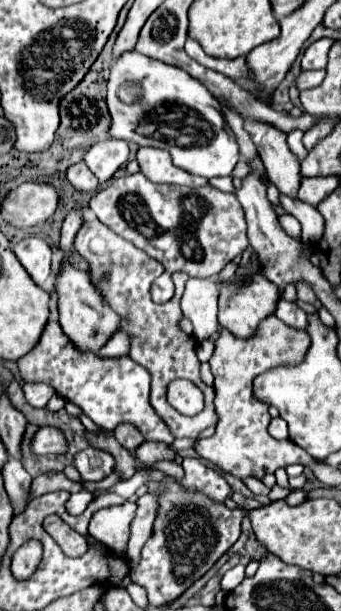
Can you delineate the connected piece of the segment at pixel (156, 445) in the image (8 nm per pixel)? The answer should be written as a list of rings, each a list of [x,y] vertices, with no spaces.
[[[143,441],[135,449],[135,457],[143,465],[143,469],[149,471],[157,461],[175,461],[177,453],[175,449],[171,449],[171,445],[163,445],[159,441]]]

